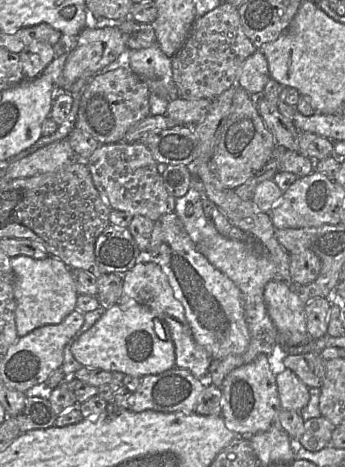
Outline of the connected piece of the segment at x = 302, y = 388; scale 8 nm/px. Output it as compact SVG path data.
M287 368L276 375L276 383L282 409L300 413L309 402L309 387Z

